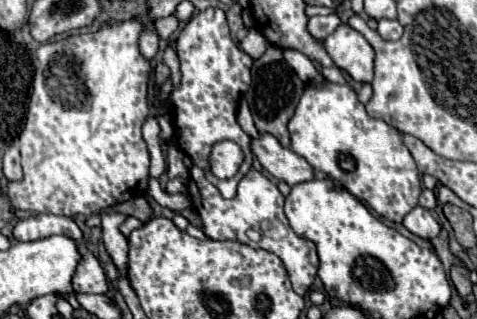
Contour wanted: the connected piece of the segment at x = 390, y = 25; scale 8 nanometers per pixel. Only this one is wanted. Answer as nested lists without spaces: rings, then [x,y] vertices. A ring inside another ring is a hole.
[[[380,19],[378,21],[378,35],[382,37],[382,39],[388,39],[388,41],[398,41],[400,37],[402,37],[402,33],[404,33],[404,29],[400,27],[400,23],[394,19]]]

